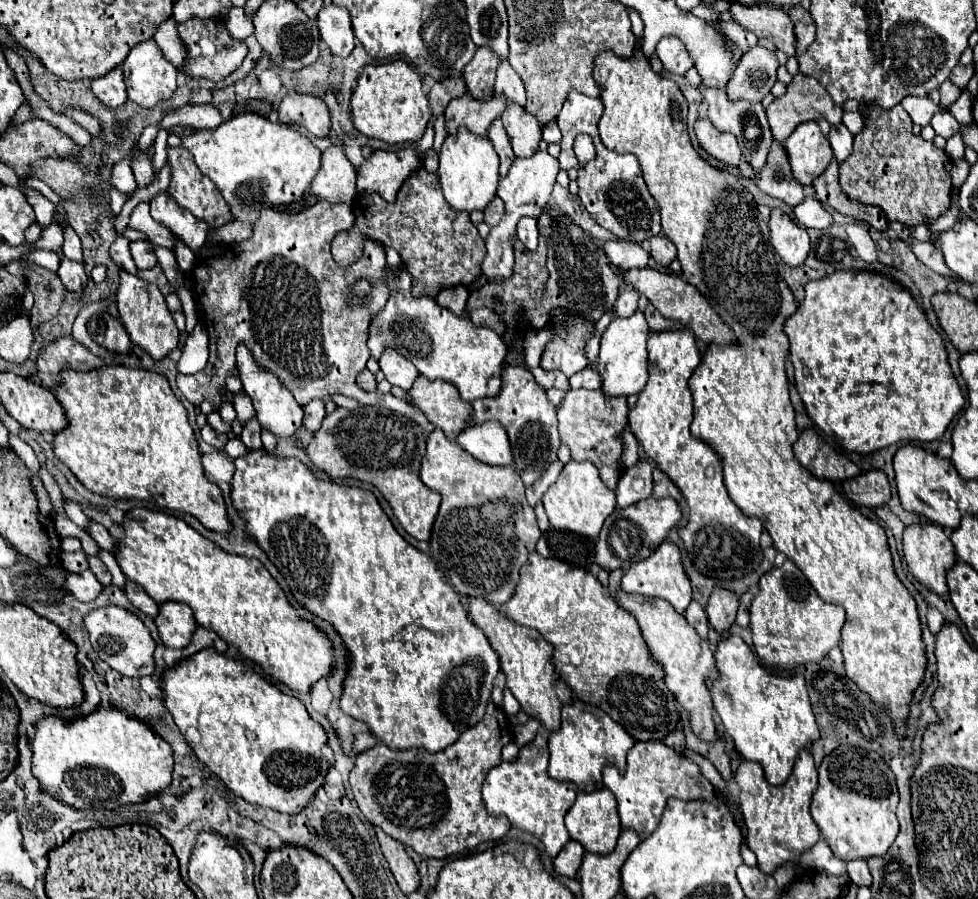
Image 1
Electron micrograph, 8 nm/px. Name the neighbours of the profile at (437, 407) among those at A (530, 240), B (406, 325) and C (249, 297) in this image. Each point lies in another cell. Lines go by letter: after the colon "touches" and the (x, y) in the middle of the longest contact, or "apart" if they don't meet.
A: apart
B: touches (448, 384)
C: touches (425, 416)

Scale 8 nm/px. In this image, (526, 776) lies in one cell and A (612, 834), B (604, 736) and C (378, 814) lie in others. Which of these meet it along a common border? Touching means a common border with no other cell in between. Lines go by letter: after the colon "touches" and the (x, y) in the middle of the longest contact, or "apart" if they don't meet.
A: touches (565, 816)
B: touches (552, 777)
C: touches (483, 800)

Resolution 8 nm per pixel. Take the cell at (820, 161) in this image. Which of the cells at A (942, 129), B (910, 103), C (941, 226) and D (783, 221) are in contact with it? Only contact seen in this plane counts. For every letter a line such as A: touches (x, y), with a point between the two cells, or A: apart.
A: apart
B: apart
C: apart
D: apart

